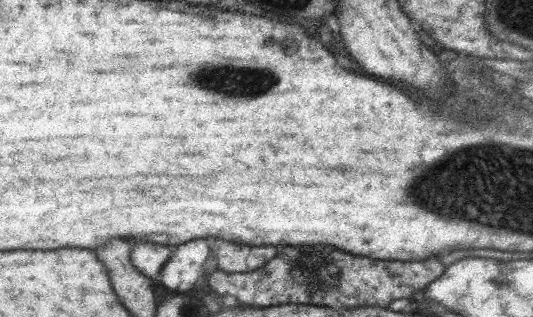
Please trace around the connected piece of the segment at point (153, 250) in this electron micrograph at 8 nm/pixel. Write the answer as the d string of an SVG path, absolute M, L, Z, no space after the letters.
M135 243L131 251L133 264L149 278L160 278L167 261L174 256L173 246L155 243Z

